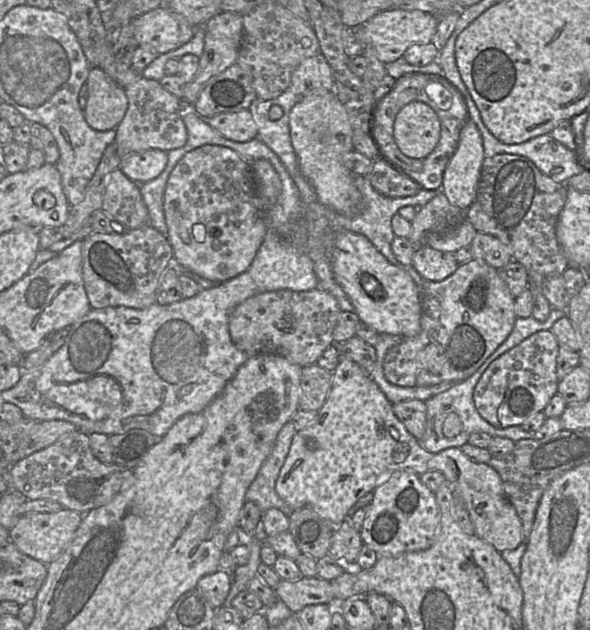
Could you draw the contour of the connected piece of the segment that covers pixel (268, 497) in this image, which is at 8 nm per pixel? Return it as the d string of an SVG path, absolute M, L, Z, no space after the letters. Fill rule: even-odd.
M291 421L283 426L270 455L246 491L246 501L254 503L262 511L276 508L288 516L293 510L278 496L275 485L296 432Z

